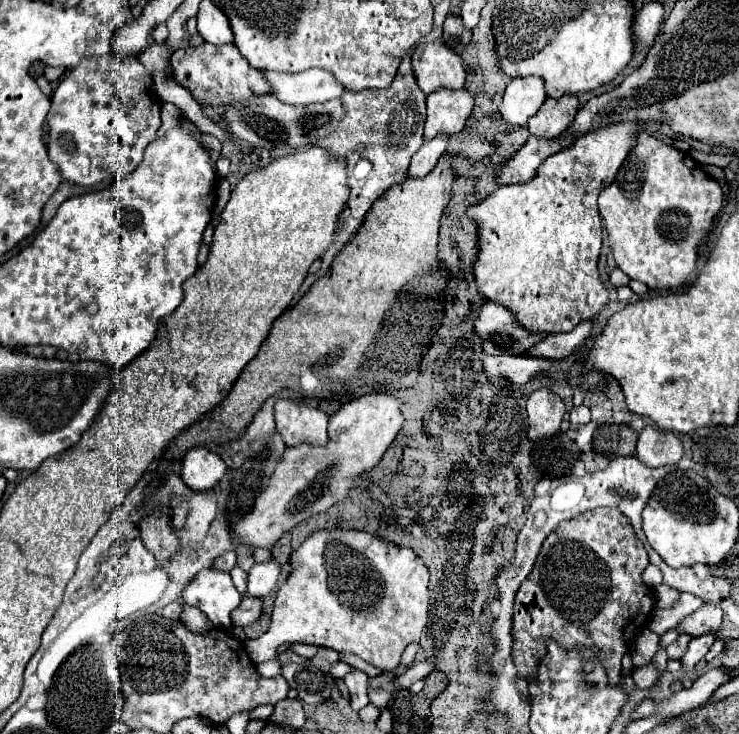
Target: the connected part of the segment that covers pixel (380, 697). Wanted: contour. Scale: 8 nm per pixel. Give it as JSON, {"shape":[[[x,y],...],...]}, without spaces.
{"shape":[[[379,688],[379,690],[371,690],[371,692],[369,692],[369,700],[371,700],[377,708],[385,708],[385,706],[389,704],[391,698],[393,698],[393,692],[383,690],[383,688]]]}

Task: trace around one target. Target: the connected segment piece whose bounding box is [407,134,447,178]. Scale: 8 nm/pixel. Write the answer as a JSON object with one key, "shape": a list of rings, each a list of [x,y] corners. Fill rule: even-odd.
{"shape":[[[439,134],[437,138],[425,142],[417,154],[413,154],[411,164],[409,164],[409,178],[421,178],[427,176],[439,162],[439,158],[445,154],[445,146],[447,146],[447,136]]]}

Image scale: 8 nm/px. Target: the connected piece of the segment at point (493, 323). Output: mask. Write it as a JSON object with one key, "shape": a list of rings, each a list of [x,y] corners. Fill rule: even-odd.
{"shape":[[[485,302],[477,320],[473,322],[477,336],[483,340],[483,352],[487,354],[515,354],[521,356],[529,346],[541,342],[537,334],[525,332],[509,310],[493,302]]]}

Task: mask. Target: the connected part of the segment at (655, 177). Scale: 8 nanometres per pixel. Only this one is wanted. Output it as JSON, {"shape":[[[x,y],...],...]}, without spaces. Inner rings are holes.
{"shape":[[[637,130],[633,150],[623,160],[615,180],[599,196],[609,244],[617,266],[649,288],[681,286],[695,268],[697,244],[711,230],[715,214],[723,208],[721,186],[685,152]]]}

